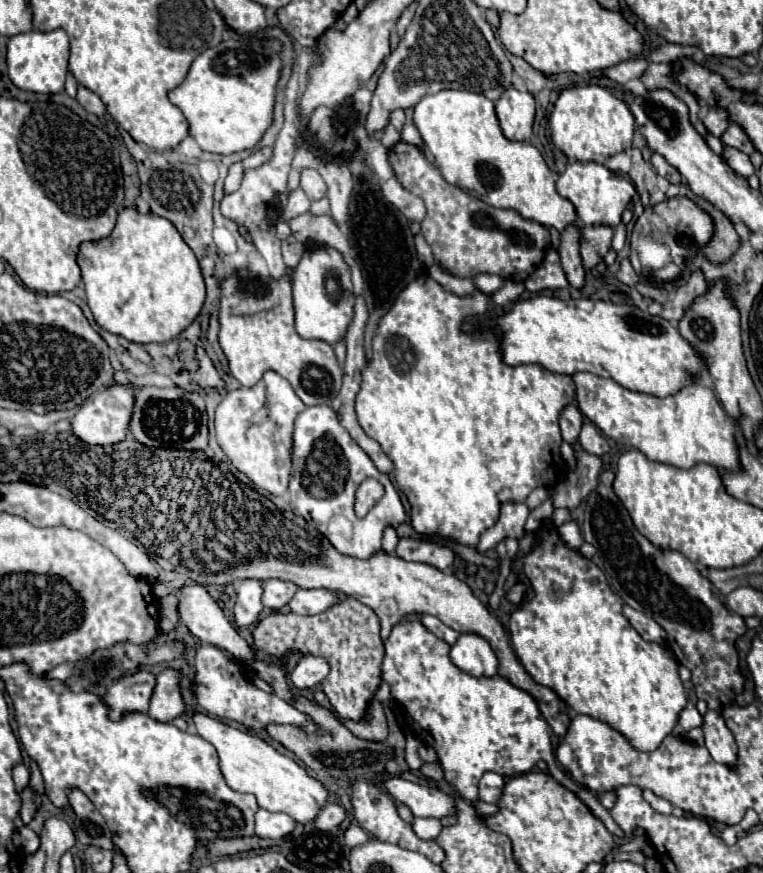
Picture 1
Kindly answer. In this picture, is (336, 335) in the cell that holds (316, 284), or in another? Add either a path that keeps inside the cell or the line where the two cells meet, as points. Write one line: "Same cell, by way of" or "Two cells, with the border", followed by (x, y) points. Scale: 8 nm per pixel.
Same cell, by way of (319, 330)

